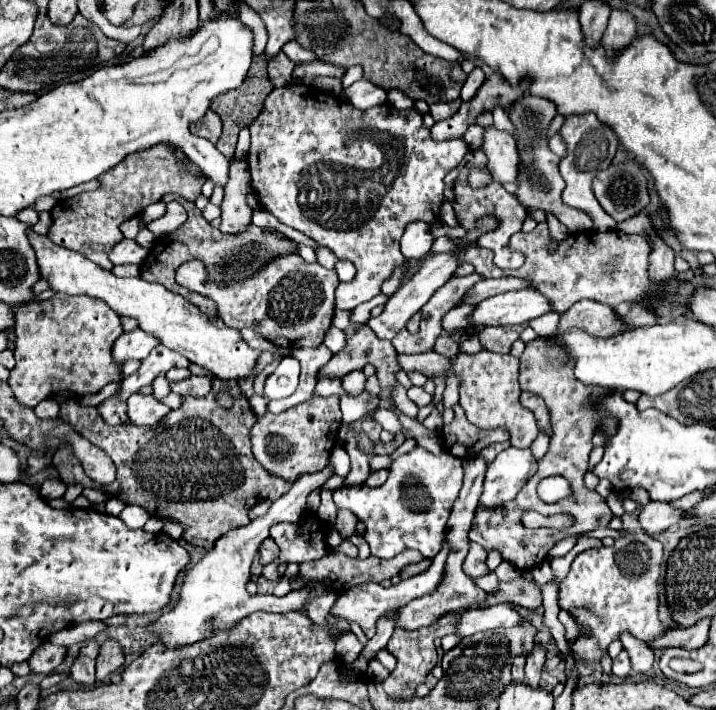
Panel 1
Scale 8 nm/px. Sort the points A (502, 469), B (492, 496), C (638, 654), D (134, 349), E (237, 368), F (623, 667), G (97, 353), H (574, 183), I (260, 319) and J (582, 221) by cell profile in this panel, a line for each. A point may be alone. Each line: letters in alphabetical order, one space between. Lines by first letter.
A B
C
D
E
F
G
H
I
J

